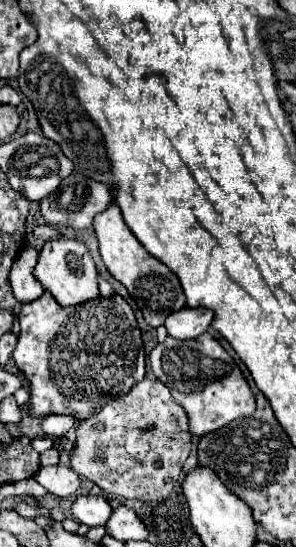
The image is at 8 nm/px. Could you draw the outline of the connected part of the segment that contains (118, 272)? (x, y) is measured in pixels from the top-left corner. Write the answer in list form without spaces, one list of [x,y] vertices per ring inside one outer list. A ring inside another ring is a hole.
[[[115,202],[103,214],[99,214],[99,218],[95,218],[95,232],[99,240],[99,252],[107,270],[137,300],[137,308],[143,312],[143,318],[151,328],[161,326],[169,312],[181,310],[185,306],[185,294],[181,290],[177,276],[139,244],[135,234],[127,228],[121,210]],[[137,280],[139,280],[139,296],[137,296]]]

